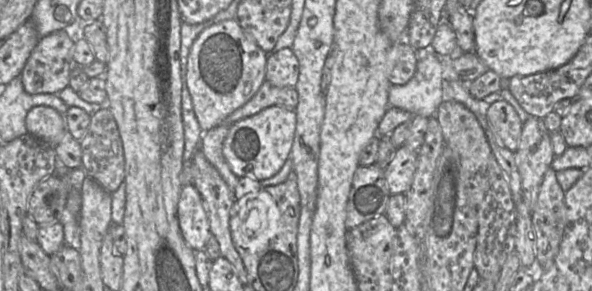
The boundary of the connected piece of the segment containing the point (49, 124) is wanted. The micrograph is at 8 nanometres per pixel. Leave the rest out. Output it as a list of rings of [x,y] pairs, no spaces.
[[[34,106],[25,118],[27,131],[35,138],[55,146],[66,131],[65,117],[49,106]]]

